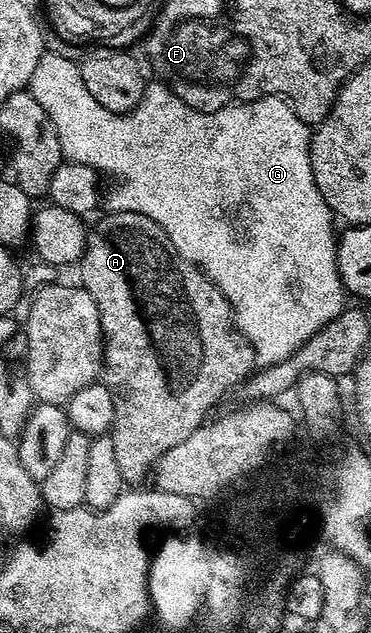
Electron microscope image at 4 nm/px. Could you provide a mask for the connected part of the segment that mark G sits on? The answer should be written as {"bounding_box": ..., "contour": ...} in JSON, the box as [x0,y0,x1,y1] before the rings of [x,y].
{"bounding_box":[29,50,345,367],"contour":[[[48,50],[37,61],[37,69],[33,69],[33,77],[29,84],[31,95],[45,109],[53,129],[57,129],[57,137],[61,141],[64,160],[68,163],[80,163],[89,165],[100,176],[112,179],[115,184],[111,192],[106,192],[105,207],[108,212],[128,211],[129,213],[141,213],[149,217],[149,221],[157,221],[161,229],[169,237],[169,241],[175,246],[175,251],[185,261],[189,261],[194,267],[200,267],[219,287],[219,292],[227,299],[231,307],[233,326],[247,343],[255,351],[256,364],[264,367],[273,367],[275,364],[285,361],[294,351],[304,347],[310,339],[323,327],[329,325],[345,309],[345,292],[343,282],[339,276],[339,266],[335,260],[335,248],[337,246],[336,220],[331,214],[325,197],[321,197],[321,189],[317,189],[317,181],[313,177],[311,168],[311,136],[312,128],[291,107],[286,99],[258,99],[252,103],[231,104],[223,110],[214,113],[194,111],[189,105],[182,103],[171,88],[162,81],[148,82],[143,92],[143,100],[137,104],[134,110],[125,115],[118,115],[93,101],[89,97],[89,89],[85,89],[85,81],[81,81],[79,63],[74,59],[61,57],[57,52]]]}

